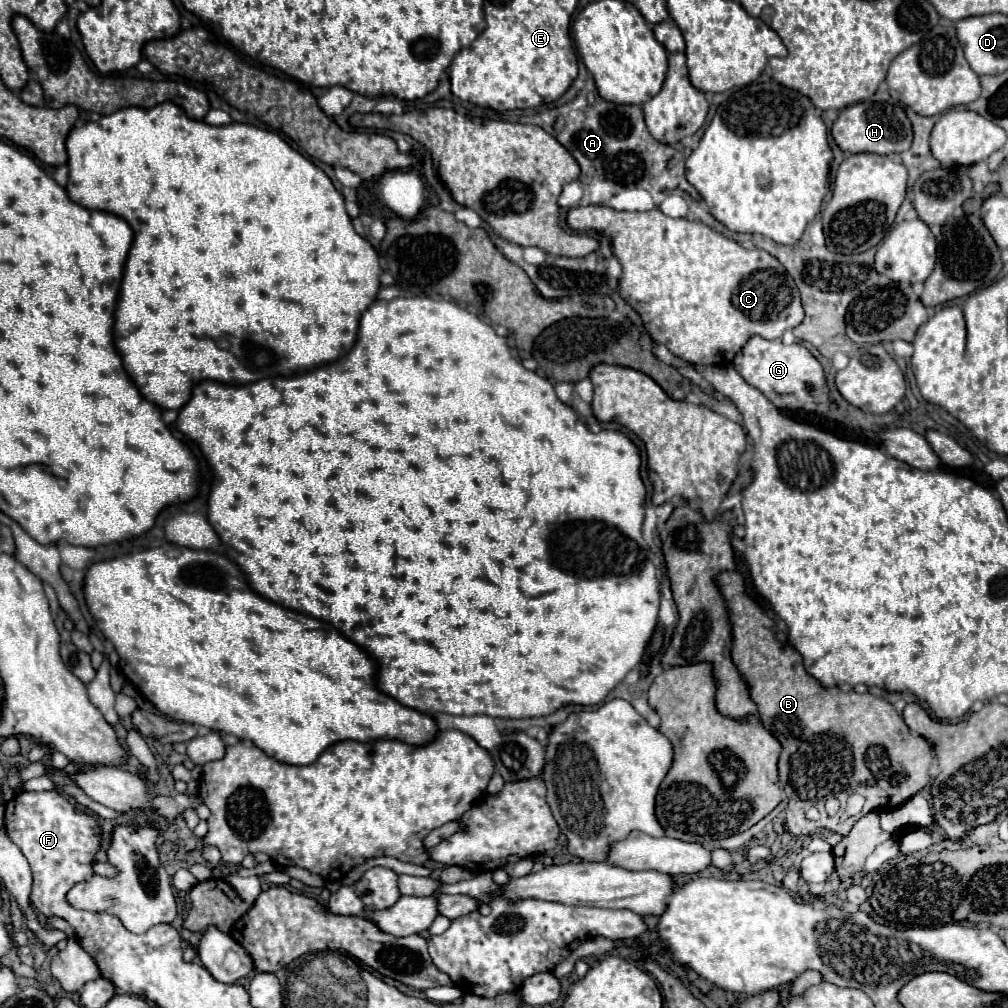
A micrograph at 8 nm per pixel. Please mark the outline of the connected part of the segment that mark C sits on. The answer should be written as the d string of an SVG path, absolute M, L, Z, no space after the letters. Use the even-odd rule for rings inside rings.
M588 205L588 207L574 207L568 211L568 217L566 217L566 223L570 229L574 231L600 231L604 235L610 237L612 241L612 251L616 255L616 259L620 261L622 265L622 277L618 281L618 287L620 287L620 297L638 311L648 335L652 337L652 341L656 343L662 343L666 345L676 357L688 361L688 363L700 363L700 365L728 365L732 363L732 357L746 345L746 341L752 337L752 335L760 335L764 339L778 339L782 337L782 333L786 329L794 329L802 323L804 319L804 309L800 305L800 293L792 281L792 277L788 275L788 271L780 265L780 261L776 257L772 257L770 253L762 251L762 249L744 249L742 245L738 245L736 241L732 239L726 239L724 235L712 231L710 227L706 227L704 223L700 221L688 221L688 219L672 219L668 215L664 215L658 207L656 209L650 209L650 211L644 211L644 213L630 213L630 211L616 211L616 209L610 209L610 207L604 207L604 205Z

